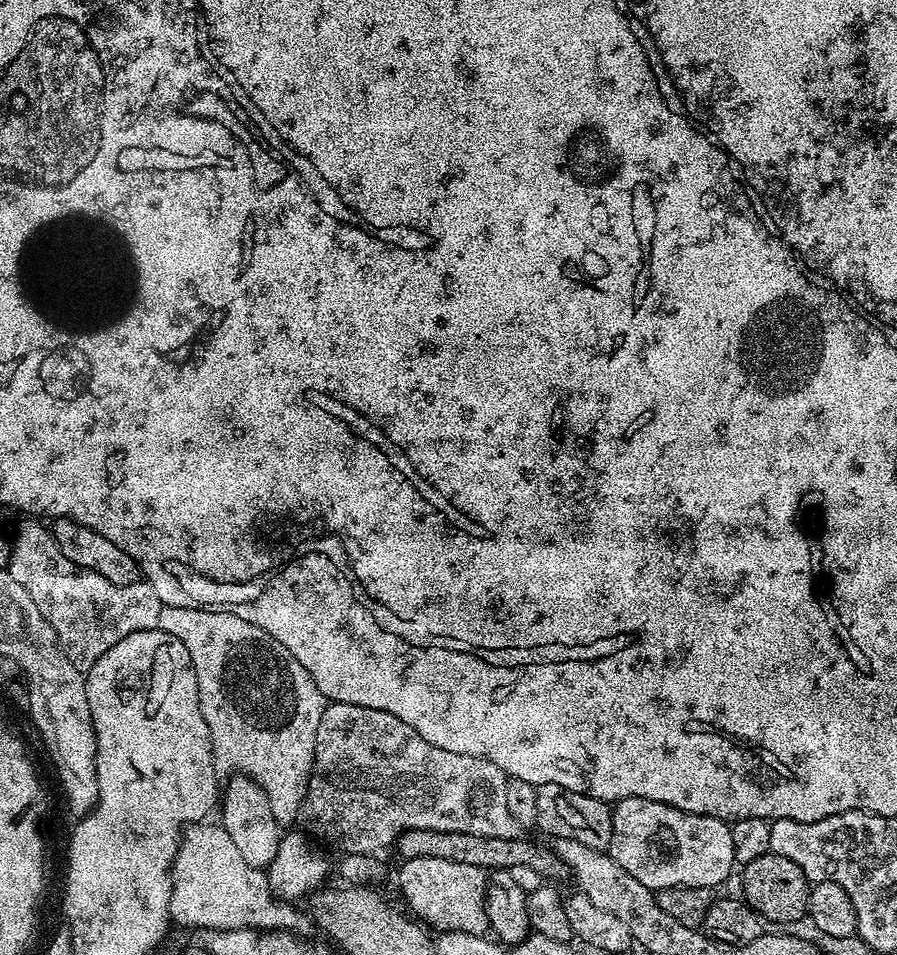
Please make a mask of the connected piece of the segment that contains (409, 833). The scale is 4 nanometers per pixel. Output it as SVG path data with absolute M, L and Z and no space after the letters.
M405 828L404 833L397 838L394 852L400 855L401 861L410 858L442 858L446 862L466 862L466 866L478 866L485 870L507 870L514 866L531 866L538 870L549 881L556 882L560 875L565 875L564 863L556 857L551 847L543 848L532 840L521 838L507 840L506 838L486 838L482 834L466 834L458 830L418 830Z

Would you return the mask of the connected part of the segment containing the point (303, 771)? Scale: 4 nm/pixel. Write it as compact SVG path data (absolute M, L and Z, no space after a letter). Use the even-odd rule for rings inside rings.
M166 606L160 615L159 628L174 634L190 654L202 718L206 718L217 761L223 767L225 764L228 768L236 768L232 770L258 782L270 802L274 818L281 825L288 826L292 819L300 816L308 776L312 773L318 722L322 722L326 703L322 690L318 690L306 666L302 666L302 662L298 662L282 642L270 638L266 630L258 630L254 622L246 622L246 618L238 618L227 610Z

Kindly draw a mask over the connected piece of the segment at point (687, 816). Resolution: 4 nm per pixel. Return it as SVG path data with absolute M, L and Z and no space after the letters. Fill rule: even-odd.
M646 798L615 801L608 855L642 886L661 888L710 888L718 886L737 867L729 821L699 816Z

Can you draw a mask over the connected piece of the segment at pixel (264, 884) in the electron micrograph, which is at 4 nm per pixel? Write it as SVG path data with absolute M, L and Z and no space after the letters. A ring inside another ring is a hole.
M201 822L199 824L193 824L191 827L187 829L181 835L180 838L180 848L176 851L176 857L174 858L174 862L172 863L172 893L170 894L170 902L168 903L168 915L170 917L171 923L173 925L181 924L184 928L192 928L191 930L199 930L202 928L217 928L218 930L238 930L239 928L254 928L257 932L261 934L276 934L279 933L281 930L288 930L284 928L296 928L300 924L300 916L298 913L295 912L293 905L291 903L279 900L276 898L275 894L271 892L271 888L268 885L268 877L265 875L261 869L255 868L254 866L250 866L245 860L242 859L242 854L240 851L238 851L238 846L234 846L234 838L230 838L230 834L226 834L226 830L221 826L219 823L213 822L213 824L208 824L209 822Z

